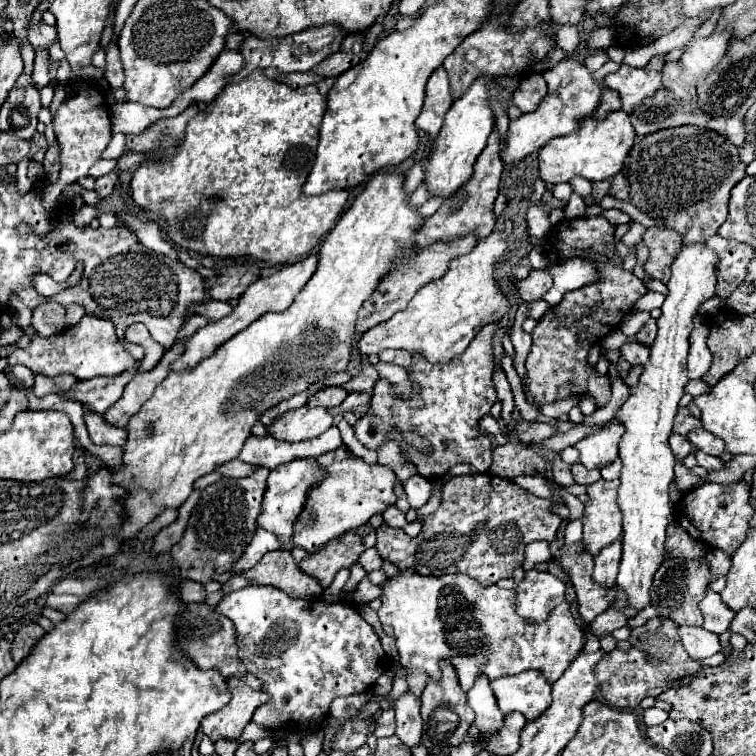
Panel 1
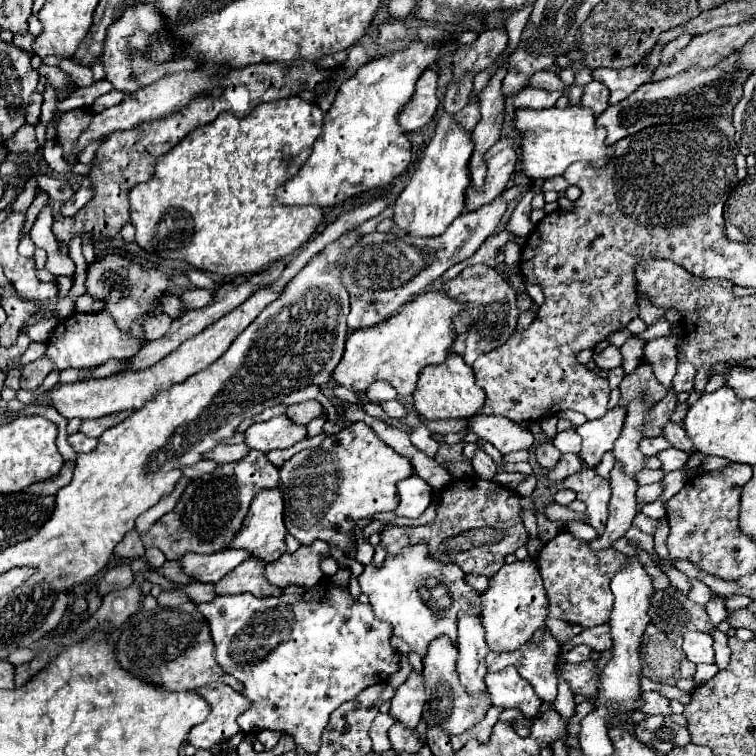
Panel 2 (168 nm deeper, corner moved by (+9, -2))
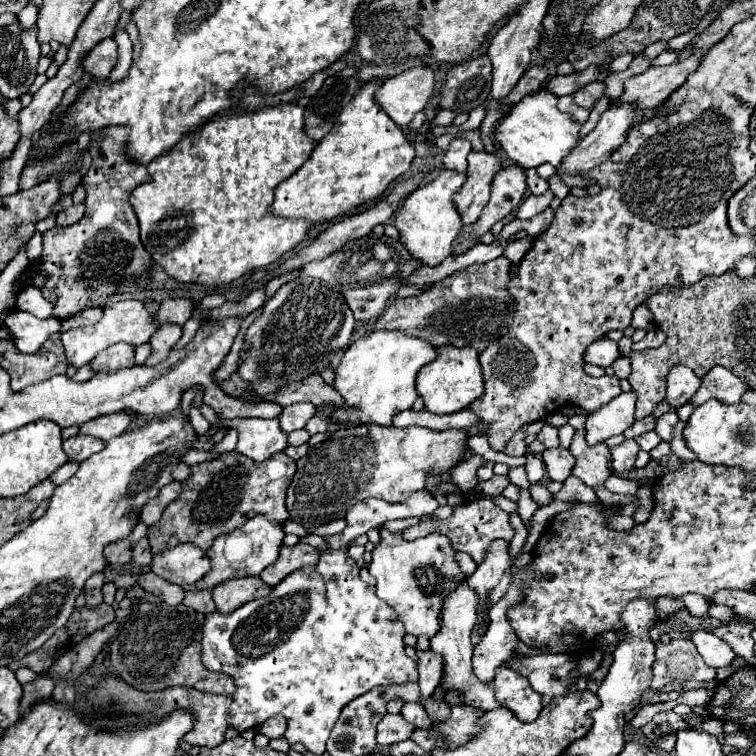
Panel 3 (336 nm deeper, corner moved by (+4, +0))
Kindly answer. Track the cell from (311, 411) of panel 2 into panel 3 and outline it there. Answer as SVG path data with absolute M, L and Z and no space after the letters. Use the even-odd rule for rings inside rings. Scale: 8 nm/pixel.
M295 403L295 405L289 405L283 409L279 421L281 421L281 429L285 433L291 433L295 429L303 429L305 423L315 415L315 407L309 405L309 403Z

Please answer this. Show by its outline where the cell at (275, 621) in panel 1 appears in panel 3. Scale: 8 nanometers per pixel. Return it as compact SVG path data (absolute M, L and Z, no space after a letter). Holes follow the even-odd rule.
M427 489L411 493L411 497L403 503L385 503L381 499L365 499L347 513L347 527L339 535L327 537L331 553L321 553L319 565L315 569L299 569L291 573L273 587L273 591L263 599L253 599L233 613L209 613L203 625L203 663L211 671L229 673L235 679L237 691L233 693L231 717L229 723L237 731L253 729L261 725L265 719L275 715L283 715L287 719L285 739L289 745L303 743L307 751L315 755L323 755L325 741L339 719L341 709L353 701L355 697L367 693L379 685L395 685L405 681L417 681L417 663L411 661L403 649L405 627L399 621L397 613L375 595L375 589L359 579L359 567L353 559L347 557L347 545L355 537L383 525L389 519L405 519L405 517L421 517L433 513L439 503Z

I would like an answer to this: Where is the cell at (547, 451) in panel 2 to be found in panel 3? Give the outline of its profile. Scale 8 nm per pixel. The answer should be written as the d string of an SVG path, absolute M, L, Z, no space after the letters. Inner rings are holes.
M545 425L541 429L541 433L537 435L537 439L545 445L545 449L555 449L559 447L559 439L557 439L557 429L551 427L551 425Z

